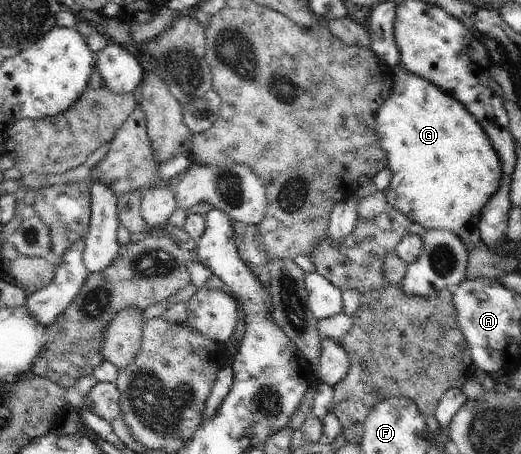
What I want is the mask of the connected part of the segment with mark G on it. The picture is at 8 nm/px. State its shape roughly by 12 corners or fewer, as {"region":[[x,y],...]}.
{"region":[[401,64],[376,131],[388,207],[468,252],[502,182],[460,102]]}

